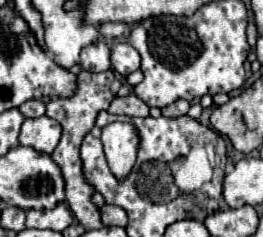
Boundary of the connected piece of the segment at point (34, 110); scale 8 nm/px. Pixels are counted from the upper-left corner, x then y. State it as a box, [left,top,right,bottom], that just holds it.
[18,100,46,118]

